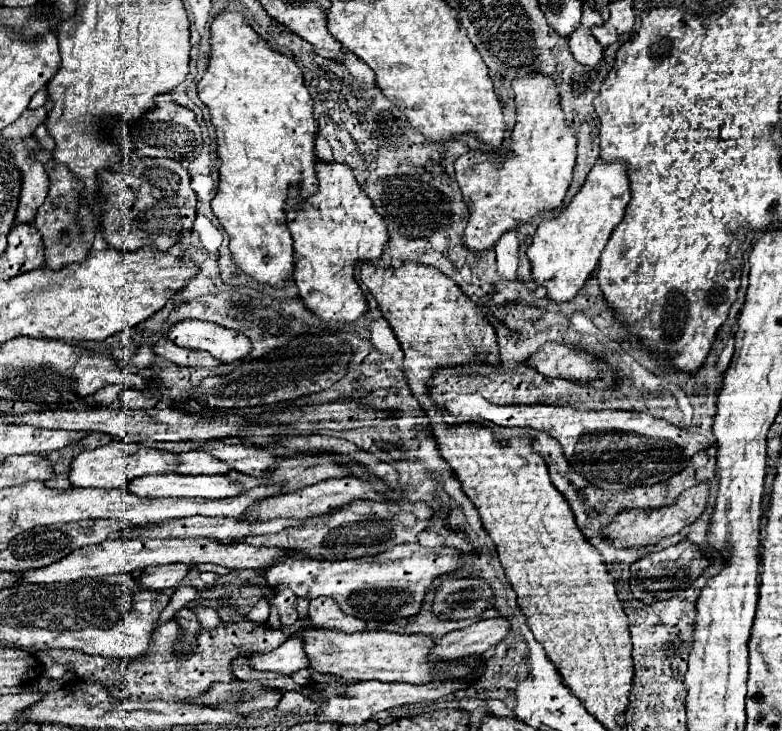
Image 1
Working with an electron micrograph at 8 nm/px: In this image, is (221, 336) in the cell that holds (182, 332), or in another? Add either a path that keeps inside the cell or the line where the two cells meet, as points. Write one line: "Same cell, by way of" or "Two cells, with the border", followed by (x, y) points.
Same cell, by way of (209, 334)

